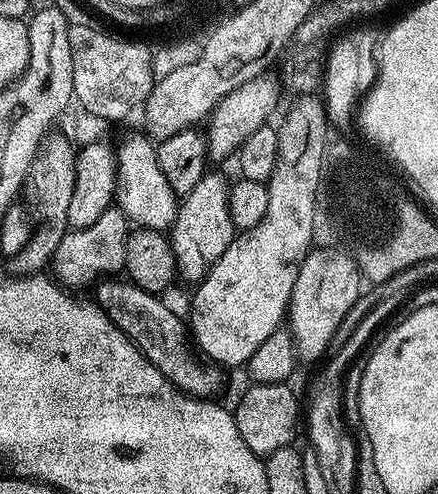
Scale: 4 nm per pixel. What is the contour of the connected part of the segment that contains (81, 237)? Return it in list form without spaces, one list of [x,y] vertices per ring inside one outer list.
[[[117,206],[104,210],[104,214],[100,214],[100,219],[92,222],[92,226],[67,230],[64,238],[60,238],[60,246],[56,246],[52,261],[53,279],[67,290],[78,290],[74,288],[97,285],[109,272],[121,273],[126,267],[124,246],[127,231],[127,218]]]

